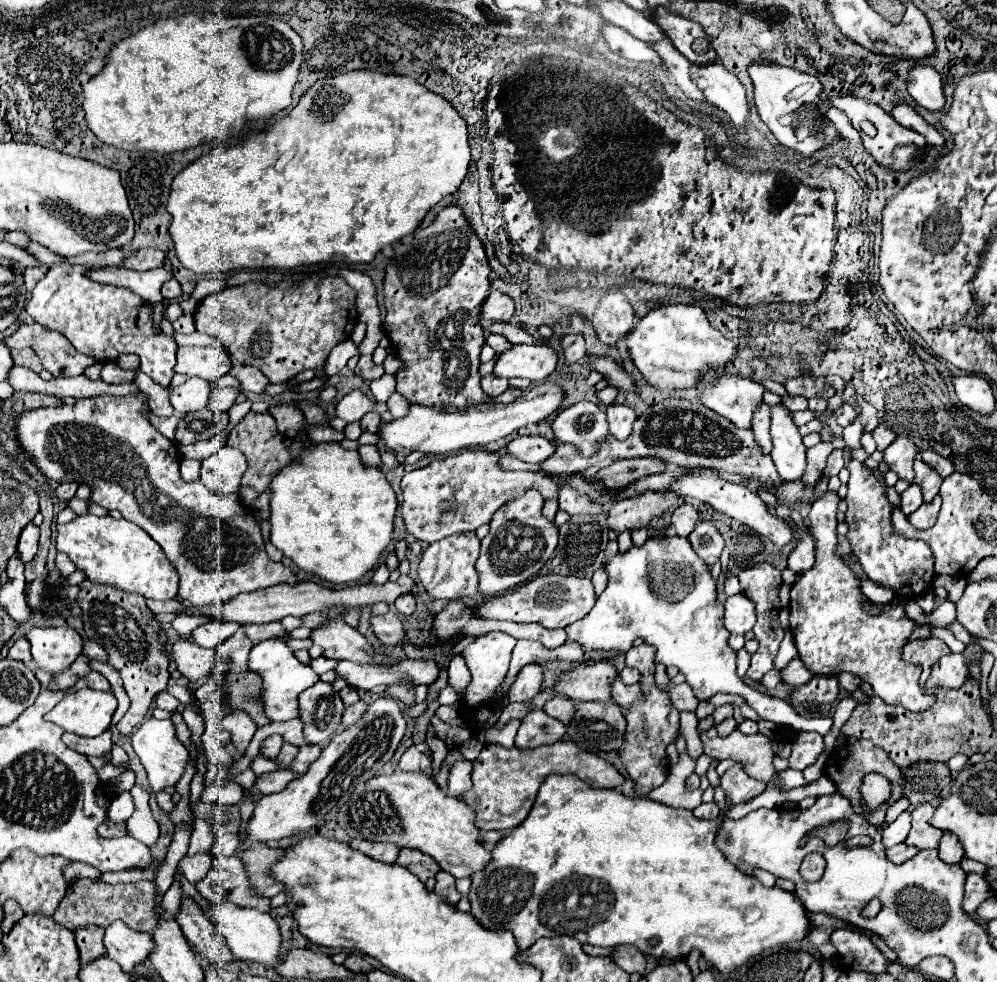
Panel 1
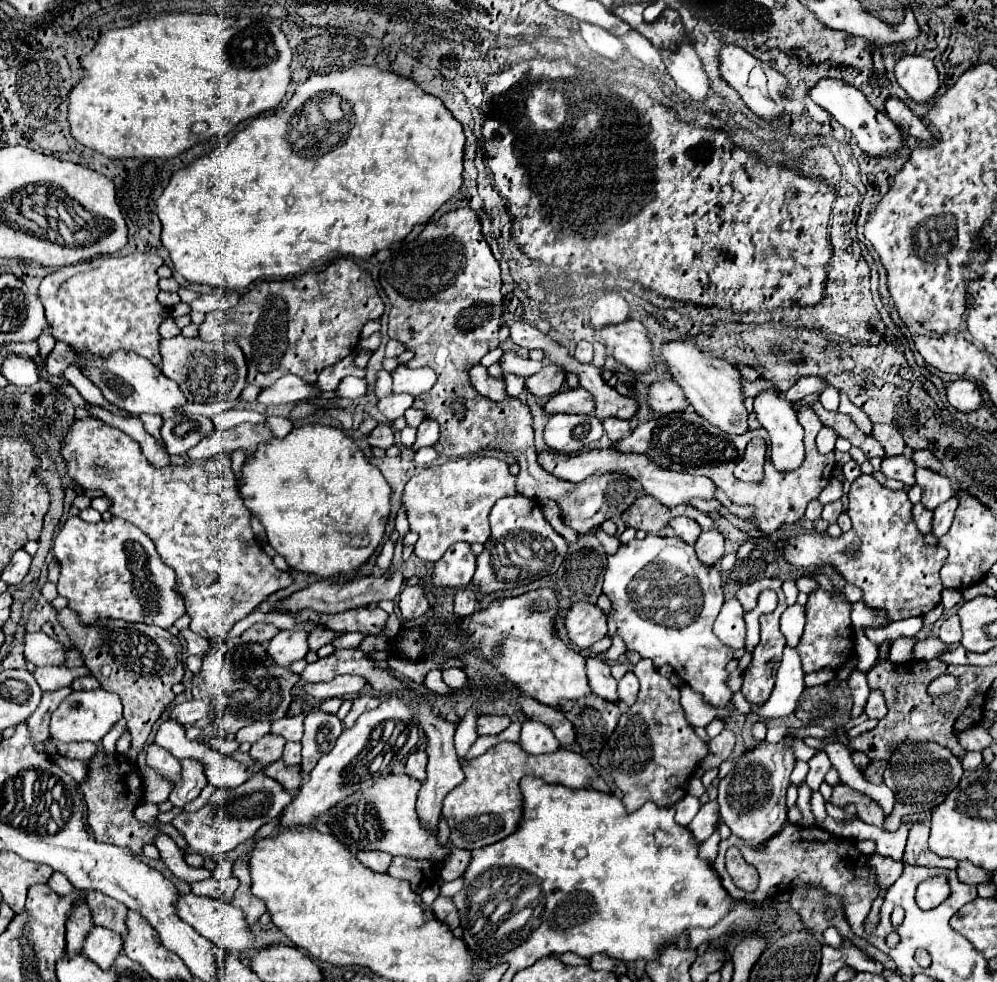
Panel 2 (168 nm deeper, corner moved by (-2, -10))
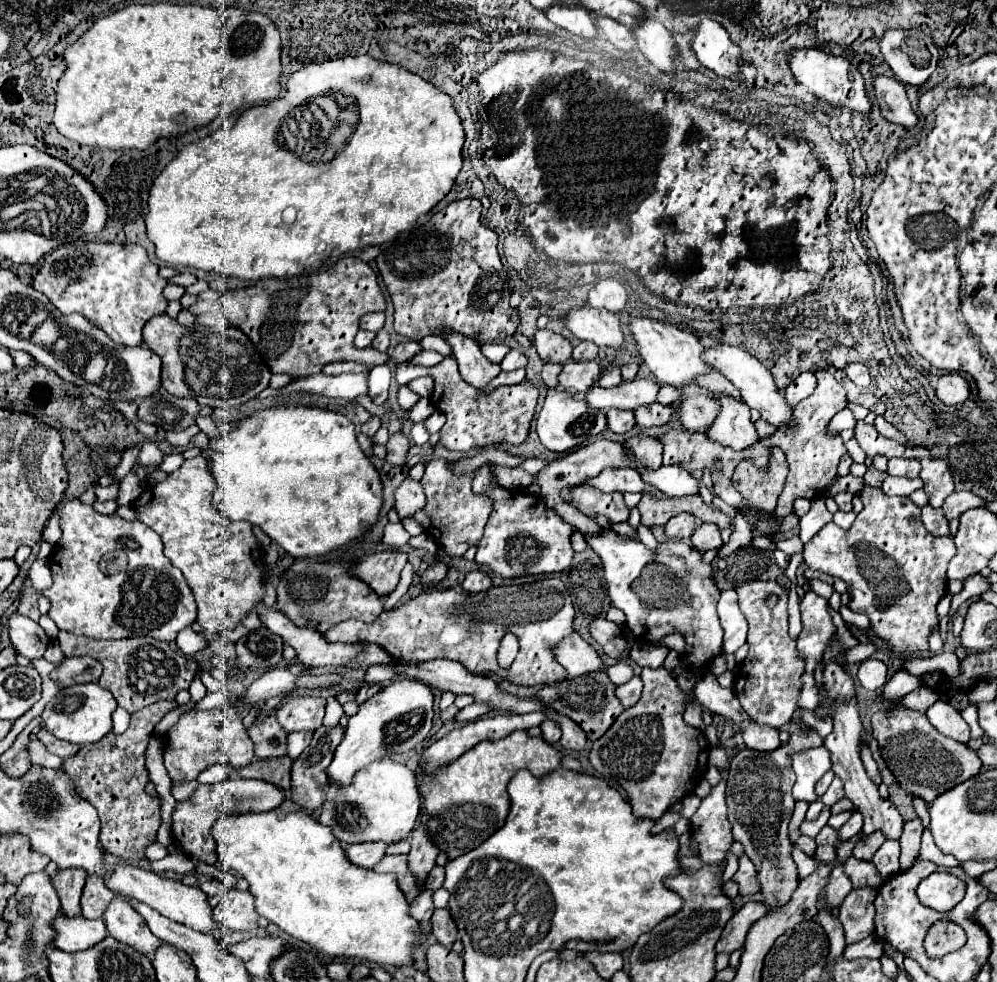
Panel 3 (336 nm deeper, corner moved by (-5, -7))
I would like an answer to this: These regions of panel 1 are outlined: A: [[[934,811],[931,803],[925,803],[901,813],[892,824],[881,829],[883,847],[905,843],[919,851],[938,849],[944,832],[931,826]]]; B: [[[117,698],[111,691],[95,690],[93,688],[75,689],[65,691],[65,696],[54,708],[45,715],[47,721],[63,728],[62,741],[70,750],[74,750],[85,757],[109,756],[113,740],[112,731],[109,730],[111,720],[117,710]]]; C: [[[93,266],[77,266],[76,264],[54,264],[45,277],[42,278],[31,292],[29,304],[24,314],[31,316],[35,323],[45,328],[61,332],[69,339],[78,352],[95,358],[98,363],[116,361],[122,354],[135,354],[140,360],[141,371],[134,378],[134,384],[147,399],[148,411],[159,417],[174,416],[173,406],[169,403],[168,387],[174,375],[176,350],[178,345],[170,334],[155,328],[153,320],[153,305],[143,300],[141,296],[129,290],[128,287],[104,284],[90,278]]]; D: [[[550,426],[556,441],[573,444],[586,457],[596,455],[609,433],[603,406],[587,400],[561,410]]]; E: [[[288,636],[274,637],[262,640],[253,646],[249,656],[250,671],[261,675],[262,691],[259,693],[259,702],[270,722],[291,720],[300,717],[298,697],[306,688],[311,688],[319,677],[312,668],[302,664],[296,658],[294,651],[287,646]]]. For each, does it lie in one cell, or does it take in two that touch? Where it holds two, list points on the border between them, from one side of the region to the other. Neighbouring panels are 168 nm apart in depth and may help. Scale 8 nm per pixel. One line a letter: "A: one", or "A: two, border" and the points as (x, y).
A: two, border (910, 810), (911, 825), (904, 842)
B: two, border (108, 729), (93, 736), (82, 736), (76, 733), (64, 732)
C: two, border (141, 371), (154, 381), (167, 389)
D: one
E: one

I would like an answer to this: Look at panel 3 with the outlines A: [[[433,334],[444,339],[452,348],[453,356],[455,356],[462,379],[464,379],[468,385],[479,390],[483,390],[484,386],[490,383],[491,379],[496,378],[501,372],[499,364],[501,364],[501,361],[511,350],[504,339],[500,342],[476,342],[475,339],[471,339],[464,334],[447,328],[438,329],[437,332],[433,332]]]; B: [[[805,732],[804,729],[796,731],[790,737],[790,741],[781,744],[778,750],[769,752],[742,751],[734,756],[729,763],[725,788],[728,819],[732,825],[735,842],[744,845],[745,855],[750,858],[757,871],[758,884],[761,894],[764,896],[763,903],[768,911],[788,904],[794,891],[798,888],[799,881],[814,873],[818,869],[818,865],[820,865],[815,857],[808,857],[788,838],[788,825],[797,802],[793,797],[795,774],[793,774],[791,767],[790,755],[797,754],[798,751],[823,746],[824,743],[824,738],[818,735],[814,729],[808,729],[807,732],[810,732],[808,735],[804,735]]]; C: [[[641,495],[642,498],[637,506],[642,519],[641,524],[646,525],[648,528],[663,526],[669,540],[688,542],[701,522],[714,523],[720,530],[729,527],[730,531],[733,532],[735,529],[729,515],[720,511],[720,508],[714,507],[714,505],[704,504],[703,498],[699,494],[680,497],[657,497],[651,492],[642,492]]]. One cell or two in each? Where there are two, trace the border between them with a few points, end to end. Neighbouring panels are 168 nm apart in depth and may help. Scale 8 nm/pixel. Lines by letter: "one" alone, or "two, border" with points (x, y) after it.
A: two, border (479, 342), (481, 352), (491, 362), (498, 364)
B: two, border (791, 843), (791, 859), (796, 867), (799, 880)
C: two, border (700, 522), (691, 513), (682, 511), (674, 514), (662, 525)

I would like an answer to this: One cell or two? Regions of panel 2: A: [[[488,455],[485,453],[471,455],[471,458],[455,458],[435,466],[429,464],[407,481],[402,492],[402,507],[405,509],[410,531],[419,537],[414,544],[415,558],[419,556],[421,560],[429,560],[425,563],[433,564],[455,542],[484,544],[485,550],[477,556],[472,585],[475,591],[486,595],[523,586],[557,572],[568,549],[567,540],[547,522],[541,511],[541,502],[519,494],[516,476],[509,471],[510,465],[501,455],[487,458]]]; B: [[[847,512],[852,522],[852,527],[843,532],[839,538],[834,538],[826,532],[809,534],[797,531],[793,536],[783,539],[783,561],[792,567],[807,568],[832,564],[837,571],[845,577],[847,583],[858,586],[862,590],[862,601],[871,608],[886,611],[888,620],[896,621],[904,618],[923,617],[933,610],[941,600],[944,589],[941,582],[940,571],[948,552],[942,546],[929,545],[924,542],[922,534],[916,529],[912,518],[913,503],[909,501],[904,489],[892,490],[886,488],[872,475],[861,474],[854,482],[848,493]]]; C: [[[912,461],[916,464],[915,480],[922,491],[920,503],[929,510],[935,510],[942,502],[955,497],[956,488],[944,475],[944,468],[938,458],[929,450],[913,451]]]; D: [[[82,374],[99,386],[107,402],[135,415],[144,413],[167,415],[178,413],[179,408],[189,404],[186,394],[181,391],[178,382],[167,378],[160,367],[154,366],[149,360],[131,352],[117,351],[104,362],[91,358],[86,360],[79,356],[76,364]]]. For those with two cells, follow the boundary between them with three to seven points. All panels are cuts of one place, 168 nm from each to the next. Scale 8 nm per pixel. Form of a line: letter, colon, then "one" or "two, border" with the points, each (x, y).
A: two, border (518, 494), (501, 497), (490, 509), (488, 516), (489, 535), (485, 544)
B: one
C: two, border (916, 467), (927, 467), (933, 471), (943, 473)
D: one

